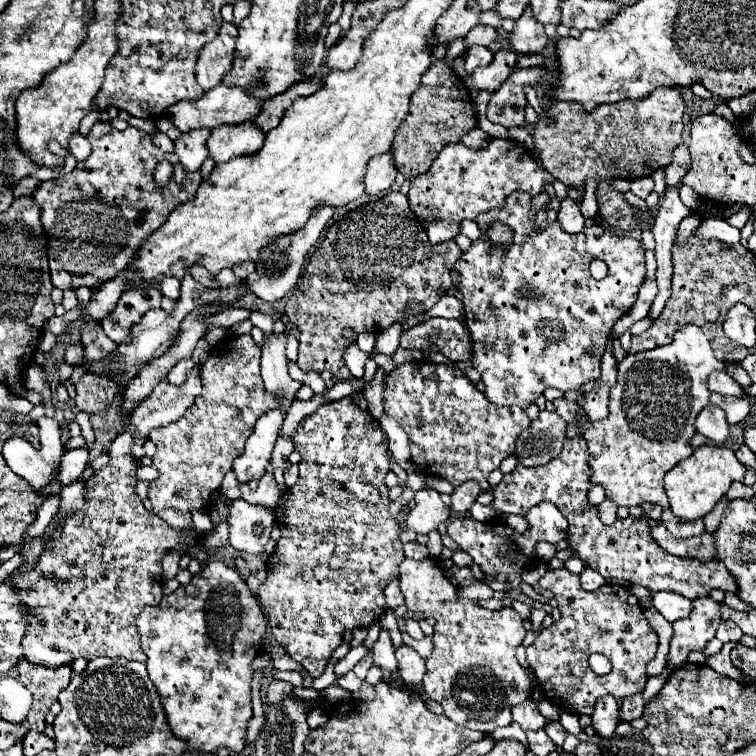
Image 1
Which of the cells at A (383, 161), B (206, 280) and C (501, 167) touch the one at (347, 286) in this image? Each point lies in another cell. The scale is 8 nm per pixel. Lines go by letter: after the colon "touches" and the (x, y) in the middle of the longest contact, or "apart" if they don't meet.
A: touches (387, 191)
B: apart
C: touches (420, 222)

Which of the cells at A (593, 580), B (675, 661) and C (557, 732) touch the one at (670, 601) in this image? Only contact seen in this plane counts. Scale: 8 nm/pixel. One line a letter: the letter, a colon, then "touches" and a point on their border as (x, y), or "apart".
A: apart
B: touches (687, 615)
C: apart

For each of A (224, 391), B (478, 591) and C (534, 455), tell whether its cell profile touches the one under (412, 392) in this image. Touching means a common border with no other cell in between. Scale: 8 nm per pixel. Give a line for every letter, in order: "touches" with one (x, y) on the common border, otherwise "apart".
A: apart
B: apart
C: touches (519, 435)

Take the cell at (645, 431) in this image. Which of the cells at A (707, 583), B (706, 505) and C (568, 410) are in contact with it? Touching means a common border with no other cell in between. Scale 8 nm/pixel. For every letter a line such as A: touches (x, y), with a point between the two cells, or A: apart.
A: touches (589, 458)
B: touches (668, 471)
C: touches (586, 428)

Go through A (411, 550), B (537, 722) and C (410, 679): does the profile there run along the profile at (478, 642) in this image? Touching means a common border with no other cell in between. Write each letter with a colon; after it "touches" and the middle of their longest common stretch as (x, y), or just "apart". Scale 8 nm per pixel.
A: touches (416, 559)
B: touches (515, 705)
C: touches (424, 675)

